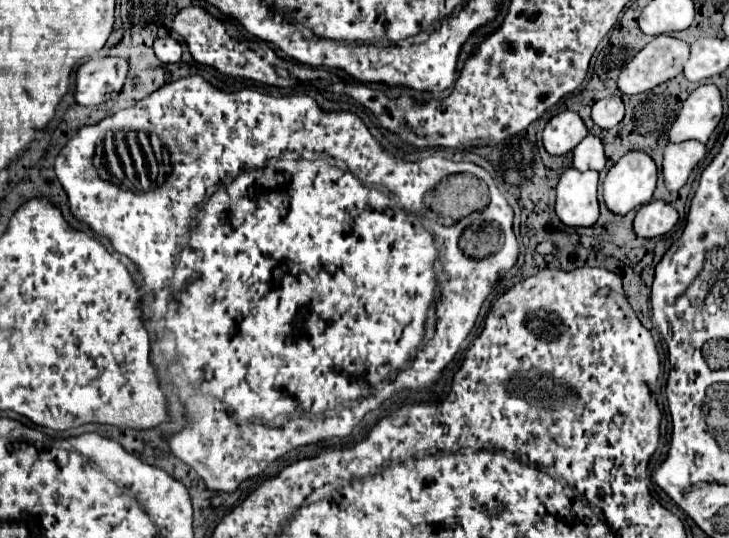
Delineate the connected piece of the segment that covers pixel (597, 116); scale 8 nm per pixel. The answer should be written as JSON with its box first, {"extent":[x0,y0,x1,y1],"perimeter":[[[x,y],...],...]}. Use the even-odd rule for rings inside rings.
{"extent":[591,95,625,129],"perimeter":[[[611,95],[611,97],[597,101],[591,111],[593,123],[599,125],[601,129],[613,129],[615,125],[621,123],[623,115],[625,115],[625,107],[619,95]]]}

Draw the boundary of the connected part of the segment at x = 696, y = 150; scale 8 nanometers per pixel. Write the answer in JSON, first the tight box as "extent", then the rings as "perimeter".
{"extent":[663,141,705,191],"perimeter":[[[683,141],[683,143],[669,143],[663,155],[663,179],[669,191],[679,191],[693,167],[705,157],[705,145],[697,141]]]}

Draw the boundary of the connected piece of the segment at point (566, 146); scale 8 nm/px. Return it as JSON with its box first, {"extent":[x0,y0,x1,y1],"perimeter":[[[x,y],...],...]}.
{"extent":[543,111,587,155],"perimeter":[[[573,111],[557,113],[543,129],[543,147],[549,155],[565,155],[573,151],[583,137],[587,135],[587,127],[581,117]]]}

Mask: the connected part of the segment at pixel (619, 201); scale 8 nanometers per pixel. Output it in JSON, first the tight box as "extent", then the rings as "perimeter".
{"extent":[603,151,657,215],"perimeter":[[[641,151],[623,155],[607,173],[603,181],[603,201],[615,215],[629,211],[651,201],[657,183],[657,165]]]}

